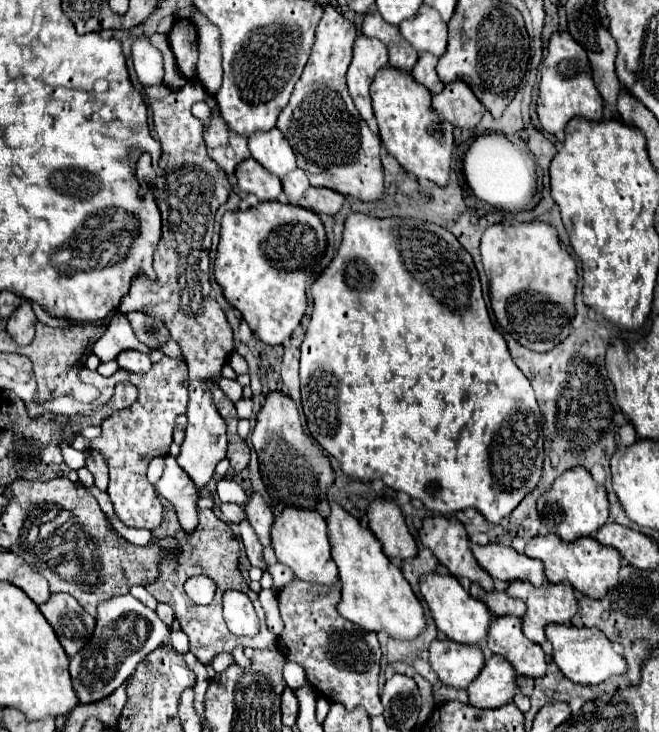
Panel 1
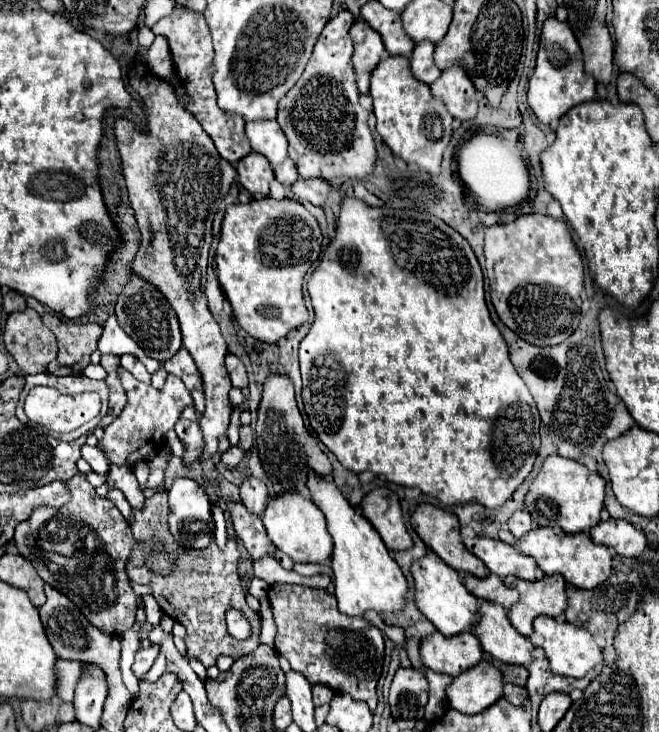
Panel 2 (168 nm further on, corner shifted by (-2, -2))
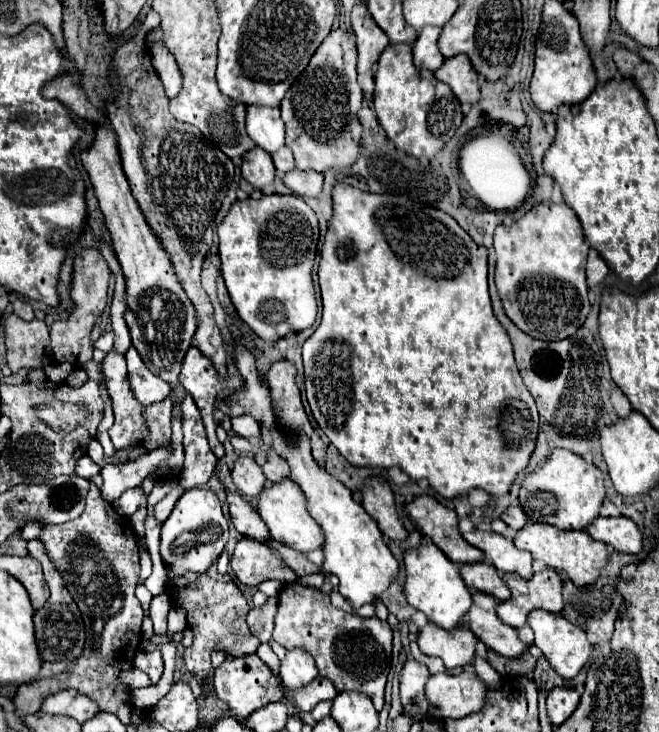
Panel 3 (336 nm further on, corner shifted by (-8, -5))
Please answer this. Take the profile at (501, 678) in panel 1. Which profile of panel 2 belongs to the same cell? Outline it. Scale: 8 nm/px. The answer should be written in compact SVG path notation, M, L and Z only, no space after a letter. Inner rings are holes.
M481 661L453 679L447 687L447 699L453 709L475 715L503 697L503 685L501 669L489 661Z

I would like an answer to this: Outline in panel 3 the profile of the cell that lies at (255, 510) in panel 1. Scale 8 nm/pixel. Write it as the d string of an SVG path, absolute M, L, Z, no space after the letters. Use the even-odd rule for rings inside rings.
M239 456L235 460L231 476L233 476L233 482L235 482L237 490L247 498L259 496L259 492L267 484L267 478L265 478L261 466L249 456Z

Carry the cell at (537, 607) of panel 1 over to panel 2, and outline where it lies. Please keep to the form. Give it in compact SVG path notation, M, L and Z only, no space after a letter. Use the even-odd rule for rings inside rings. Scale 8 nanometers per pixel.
M561 575L543 577L539 581L523 581L507 577L505 585L519 591L519 601L509 609L509 621L513 627L529 637L533 633L533 619L539 615L559 617L567 609L567 583Z

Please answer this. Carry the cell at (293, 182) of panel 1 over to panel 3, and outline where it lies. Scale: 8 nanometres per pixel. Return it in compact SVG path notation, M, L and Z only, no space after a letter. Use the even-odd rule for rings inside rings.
M283 146L281 150L277 150L277 154L273 154L273 164L275 164L279 176L283 176L285 172L293 170L295 168L295 160L293 160L291 150L287 146Z

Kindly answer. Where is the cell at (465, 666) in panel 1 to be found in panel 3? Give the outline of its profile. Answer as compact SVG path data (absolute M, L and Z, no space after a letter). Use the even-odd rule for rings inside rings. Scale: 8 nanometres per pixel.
M427 622L419 630L417 644L423 654L439 656L447 668L457 668L473 662L477 638L469 628L441 630L441 626Z

